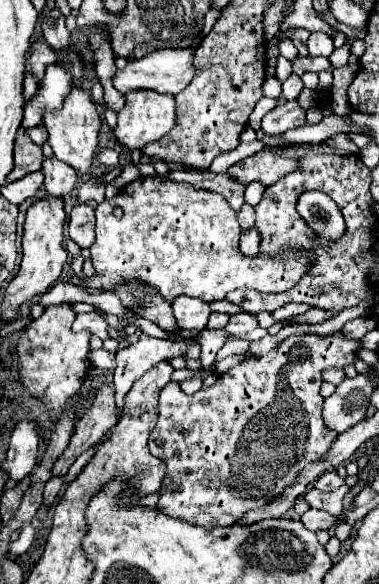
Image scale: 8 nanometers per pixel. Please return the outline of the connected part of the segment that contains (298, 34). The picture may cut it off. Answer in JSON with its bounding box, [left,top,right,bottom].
[285,28,309,56]

